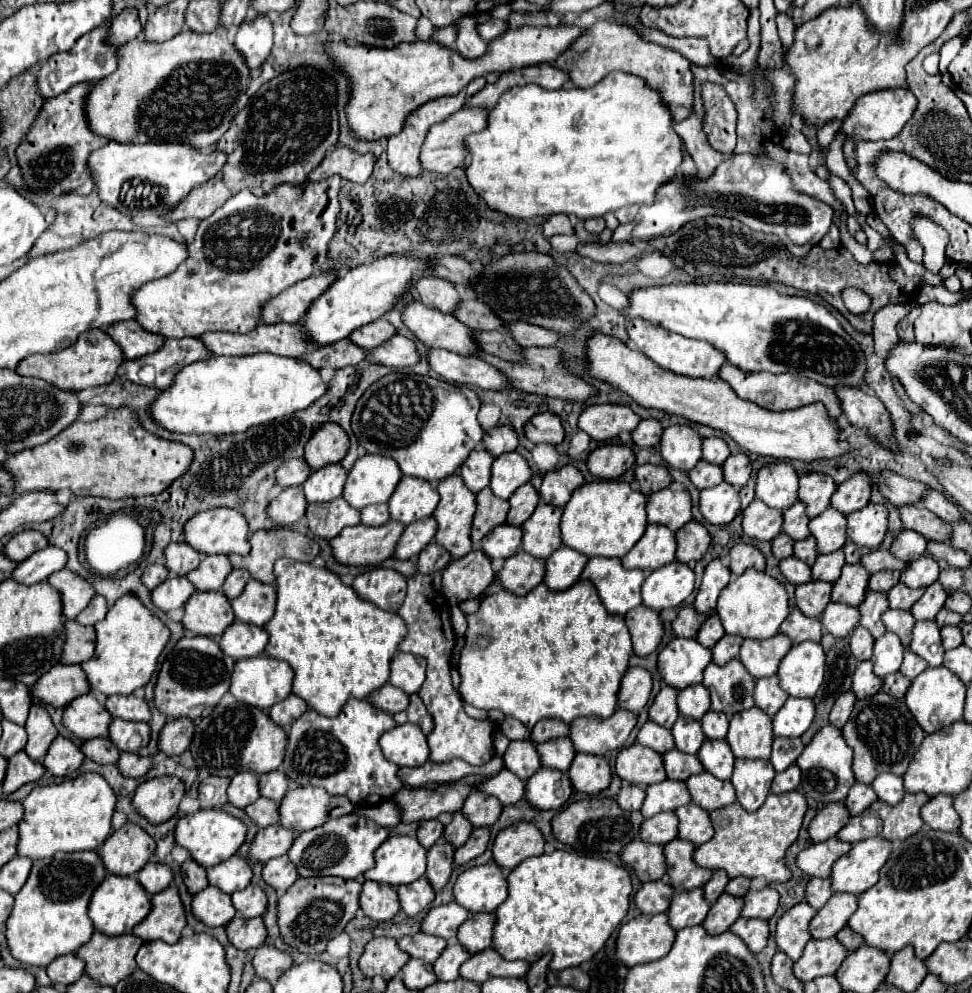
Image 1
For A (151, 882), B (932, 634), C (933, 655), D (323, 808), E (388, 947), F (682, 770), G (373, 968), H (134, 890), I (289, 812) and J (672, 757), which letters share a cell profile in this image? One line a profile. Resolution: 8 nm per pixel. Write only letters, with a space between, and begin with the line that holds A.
A
B C
D I
E G
F J
H

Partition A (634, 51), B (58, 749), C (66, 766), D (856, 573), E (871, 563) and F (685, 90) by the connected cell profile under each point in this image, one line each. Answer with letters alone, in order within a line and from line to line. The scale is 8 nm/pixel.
A F
B C
D
E

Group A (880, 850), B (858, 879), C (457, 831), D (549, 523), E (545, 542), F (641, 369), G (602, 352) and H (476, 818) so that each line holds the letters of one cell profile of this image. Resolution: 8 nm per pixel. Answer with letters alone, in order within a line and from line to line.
A B
C
D E
F G
H

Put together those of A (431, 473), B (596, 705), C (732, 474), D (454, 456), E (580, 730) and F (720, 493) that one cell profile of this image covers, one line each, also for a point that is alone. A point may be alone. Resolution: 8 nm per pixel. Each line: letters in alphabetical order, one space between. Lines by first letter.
A D
B
C
E
F

